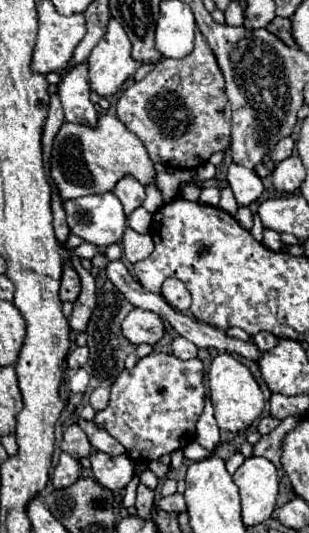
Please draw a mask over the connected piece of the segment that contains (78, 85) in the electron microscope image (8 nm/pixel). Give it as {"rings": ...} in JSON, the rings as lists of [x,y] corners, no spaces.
{"rings":[[[87,62],[75,64],[59,82],[59,98],[65,110],[65,120],[73,124],[97,126],[97,110],[89,100],[89,66]]]}

